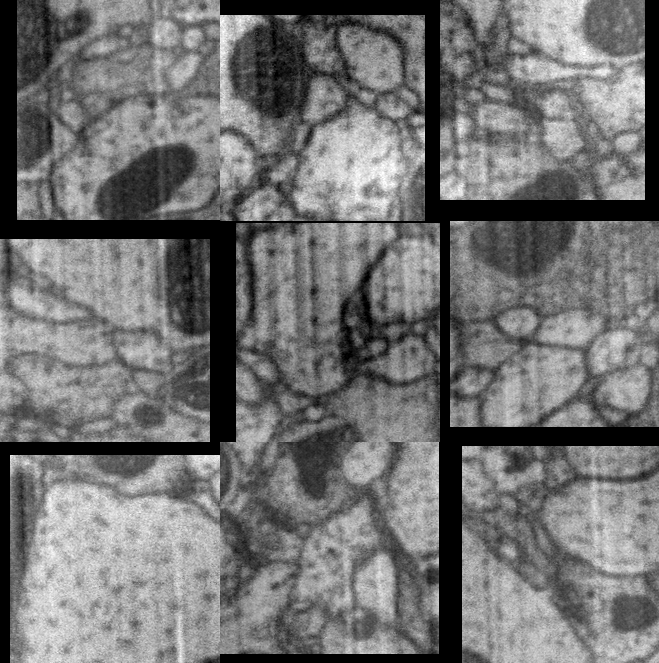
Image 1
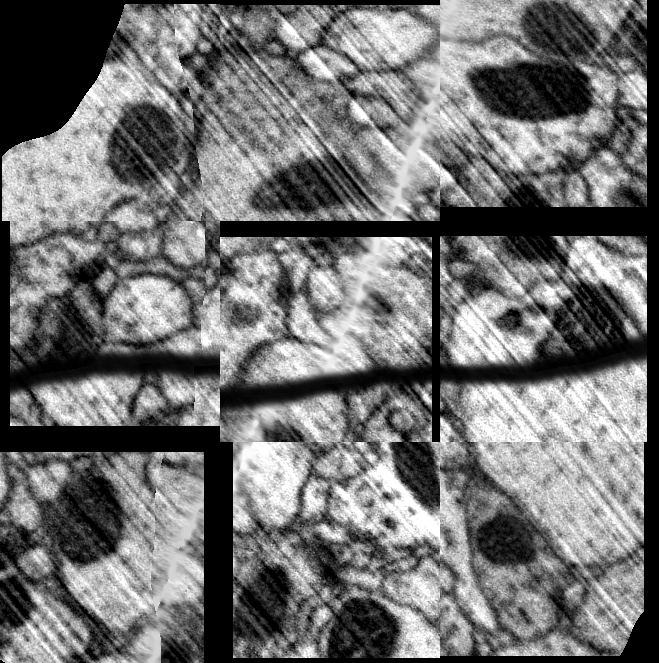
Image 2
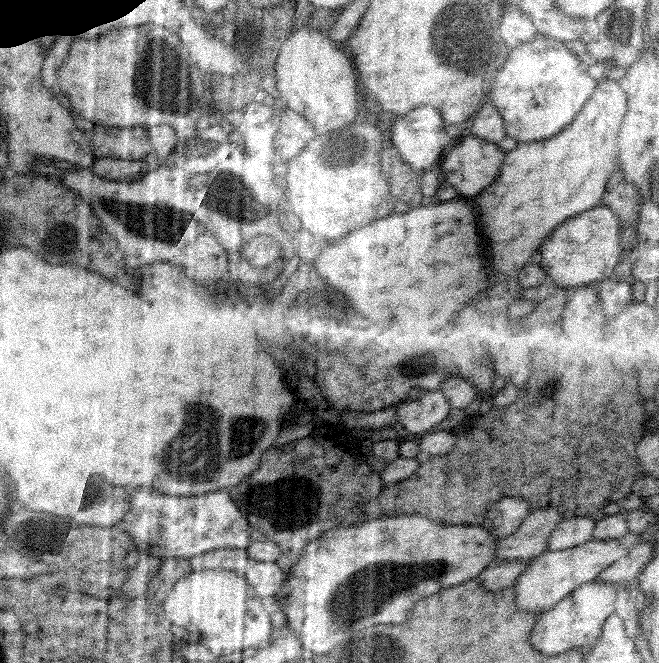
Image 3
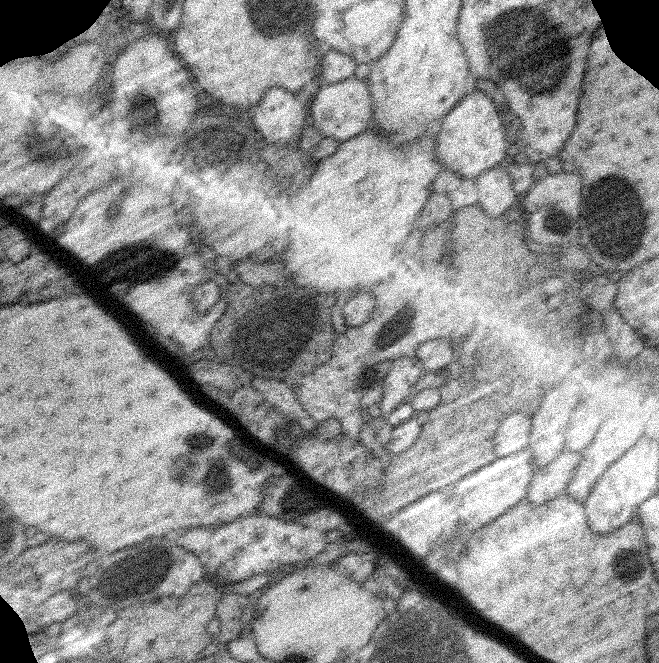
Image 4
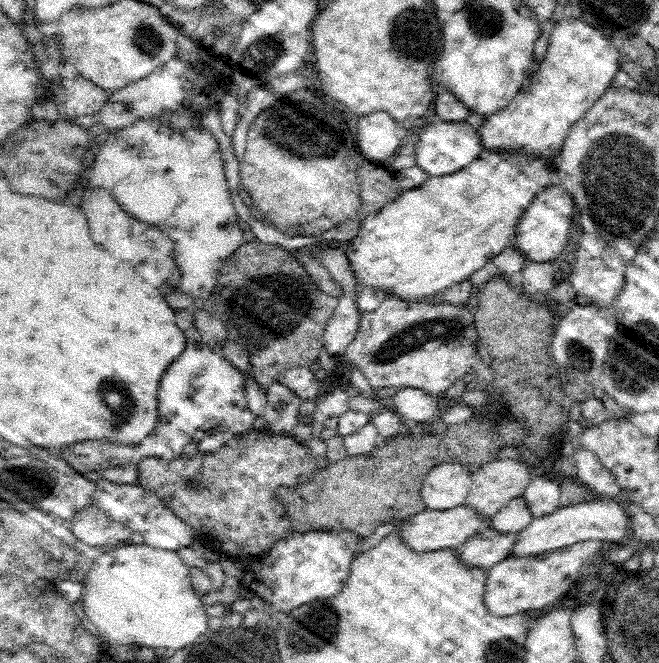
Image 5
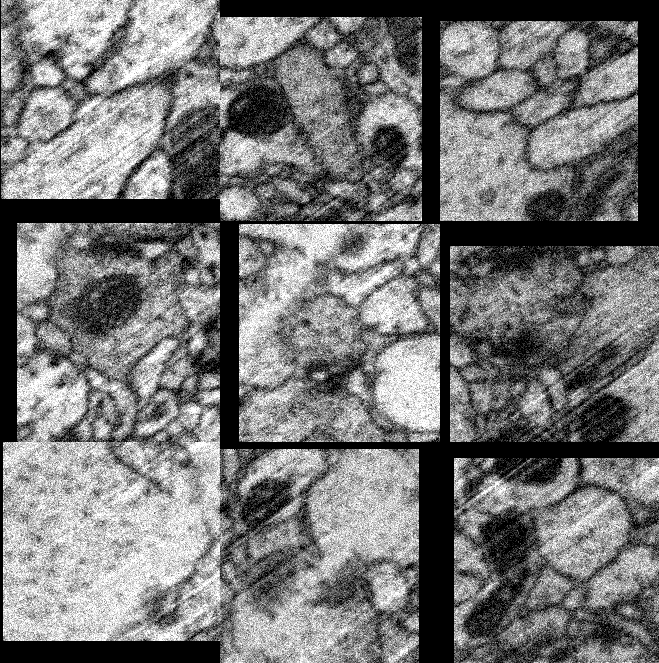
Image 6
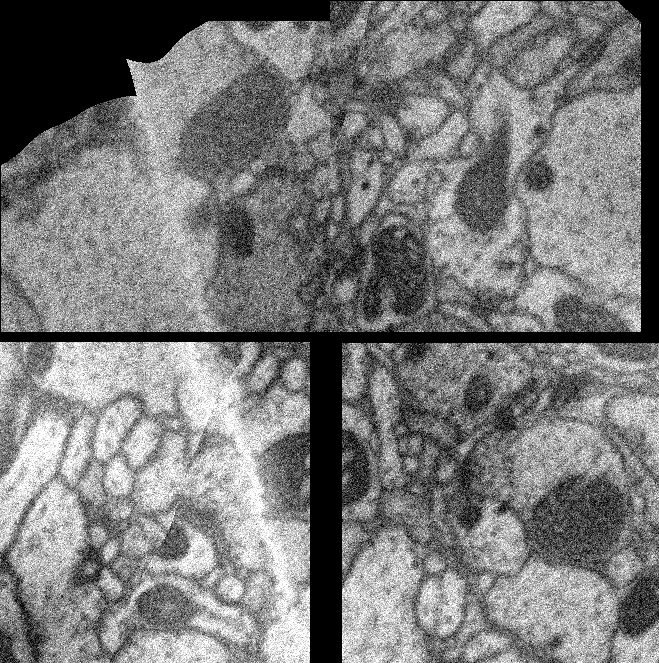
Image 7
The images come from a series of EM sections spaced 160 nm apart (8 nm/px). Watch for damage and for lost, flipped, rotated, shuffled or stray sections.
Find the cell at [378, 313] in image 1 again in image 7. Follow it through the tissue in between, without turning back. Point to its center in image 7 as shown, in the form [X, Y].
[287, 646]

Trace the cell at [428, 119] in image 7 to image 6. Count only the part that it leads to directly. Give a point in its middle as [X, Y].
[394, 308]

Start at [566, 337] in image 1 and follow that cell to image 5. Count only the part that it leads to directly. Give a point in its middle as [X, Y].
[515, 516]

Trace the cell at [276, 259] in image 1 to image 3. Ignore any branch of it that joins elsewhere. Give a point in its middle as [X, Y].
[542, 183]

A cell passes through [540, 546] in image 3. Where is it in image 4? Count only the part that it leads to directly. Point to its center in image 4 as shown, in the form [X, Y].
[549, 425]

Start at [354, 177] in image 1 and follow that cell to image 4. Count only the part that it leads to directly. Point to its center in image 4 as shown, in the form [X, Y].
[358, 0]

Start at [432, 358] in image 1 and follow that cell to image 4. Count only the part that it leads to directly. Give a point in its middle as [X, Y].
[495, 192]

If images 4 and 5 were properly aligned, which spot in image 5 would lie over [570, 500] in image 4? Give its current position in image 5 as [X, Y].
[469, 579]

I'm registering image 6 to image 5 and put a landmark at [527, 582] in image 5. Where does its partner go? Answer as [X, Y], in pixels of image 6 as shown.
[558, 147]

